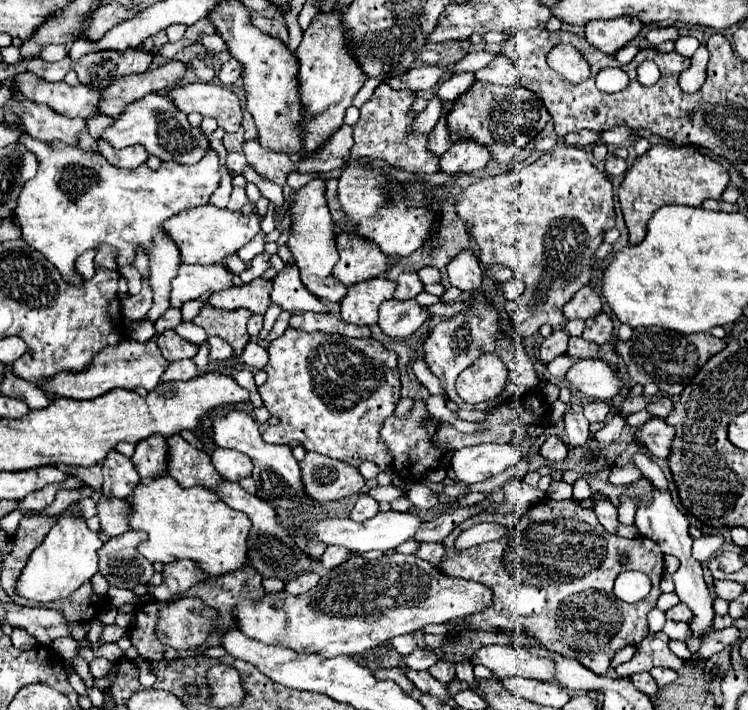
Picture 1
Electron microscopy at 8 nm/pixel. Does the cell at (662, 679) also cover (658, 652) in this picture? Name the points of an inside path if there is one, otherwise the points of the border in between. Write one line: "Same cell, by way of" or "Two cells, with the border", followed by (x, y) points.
Two cells, with the border (650, 673), (650, 670), (652, 670), (652, 668), (657, 667), (664, 667), (675, 671), (679, 671)

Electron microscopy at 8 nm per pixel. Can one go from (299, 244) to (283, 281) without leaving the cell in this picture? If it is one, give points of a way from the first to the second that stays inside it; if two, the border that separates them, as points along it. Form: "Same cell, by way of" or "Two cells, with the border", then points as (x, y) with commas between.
Two cells, with the border (296, 264), (300, 273), (300, 280), (304, 283), (304, 286), (316, 298), (325, 302)

